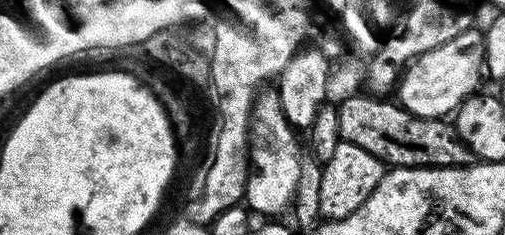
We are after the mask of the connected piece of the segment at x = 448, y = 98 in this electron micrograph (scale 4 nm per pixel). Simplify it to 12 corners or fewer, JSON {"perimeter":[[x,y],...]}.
{"perimeter":[[471,29],[413,60],[399,104],[429,119],[479,90],[486,44]]}

